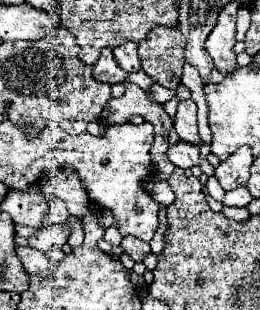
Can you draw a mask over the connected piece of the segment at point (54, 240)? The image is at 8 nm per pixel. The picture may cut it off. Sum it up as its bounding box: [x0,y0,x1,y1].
[29,223,71,251]

